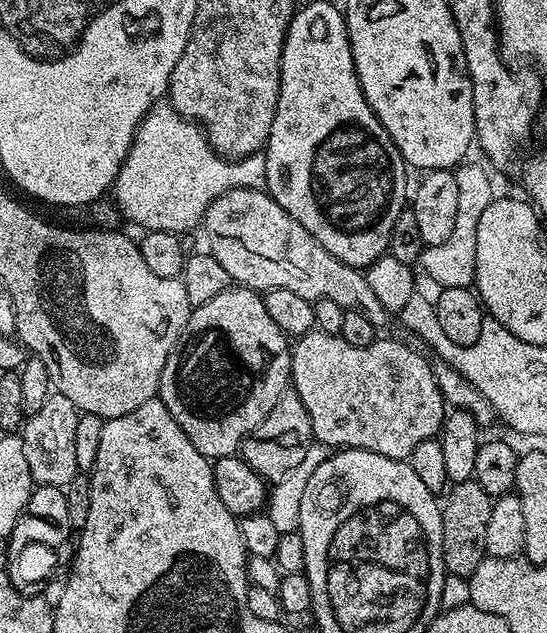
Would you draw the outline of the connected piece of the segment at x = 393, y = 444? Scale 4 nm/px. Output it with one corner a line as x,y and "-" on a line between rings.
312,330
300,337
292,345
291,351
293,353
291,388
292,391
296,392
297,397
301,399
303,406
307,406
307,414
311,418
311,430
313,431
313,438
316,443
328,446
333,450
362,448
368,452
383,454
383,458
408,461
411,450
415,450
415,446
419,446
421,442
434,439
440,433
441,425
445,423
447,405
443,394
439,390
439,382
433,373
434,365
432,363
428,364
415,349
408,348
403,341
378,338
374,340
371,346
351,346
351,342
344,340
341,335
332,336
331,334
323,334
322,332

